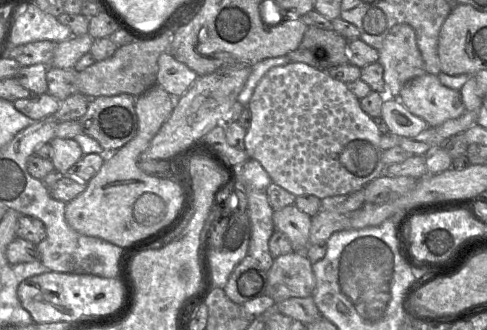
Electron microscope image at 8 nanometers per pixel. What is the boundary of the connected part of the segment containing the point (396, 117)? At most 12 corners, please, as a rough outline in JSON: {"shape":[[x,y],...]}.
{"shape":[[399,98],[383,102],[390,133],[414,137],[429,127]]}

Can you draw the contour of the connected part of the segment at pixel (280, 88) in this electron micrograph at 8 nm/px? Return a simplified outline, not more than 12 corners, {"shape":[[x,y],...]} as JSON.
{"shape":[[271,68],[244,144],[320,200],[381,176],[381,136],[328,70]]}

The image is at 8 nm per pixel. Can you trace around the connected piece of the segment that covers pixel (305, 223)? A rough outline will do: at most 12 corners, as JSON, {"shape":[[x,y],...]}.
{"shape":[[292,204],[273,212],[273,224],[294,252],[306,250],[309,215]]}

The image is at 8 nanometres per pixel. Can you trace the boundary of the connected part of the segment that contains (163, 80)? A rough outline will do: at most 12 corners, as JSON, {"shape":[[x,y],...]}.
{"shape":[[170,52],[159,56],[156,84],[181,97],[197,78]]}

